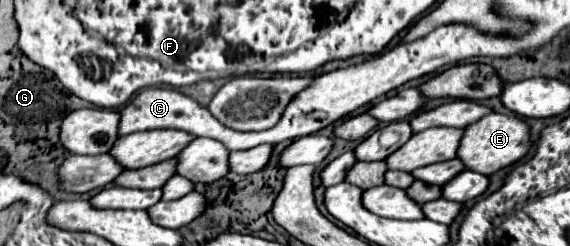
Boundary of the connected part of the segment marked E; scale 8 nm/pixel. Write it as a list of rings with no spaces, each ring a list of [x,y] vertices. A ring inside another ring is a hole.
[[[487,115],[481,123],[475,123],[475,127],[465,129],[465,139],[461,139],[461,151],[459,159],[465,163],[469,171],[481,173],[481,175],[493,175],[503,167],[509,167],[523,159],[529,149],[533,147],[533,137],[531,137],[531,127],[519,119],[519,117],[509,117],[509,115]]]

